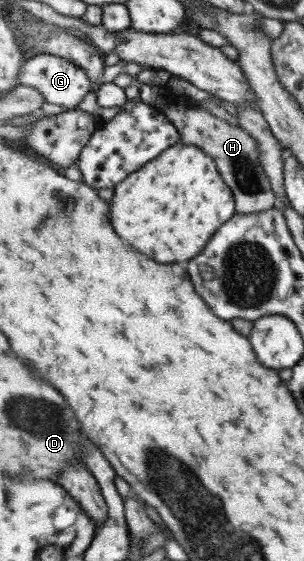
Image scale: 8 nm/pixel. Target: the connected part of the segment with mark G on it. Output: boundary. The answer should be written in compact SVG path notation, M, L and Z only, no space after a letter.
M40 54L27 57L23 70L20 72L21 85L39 90L46 102L64 106L68 110L75 110L91 93L91 79L88 72L65 58Z

